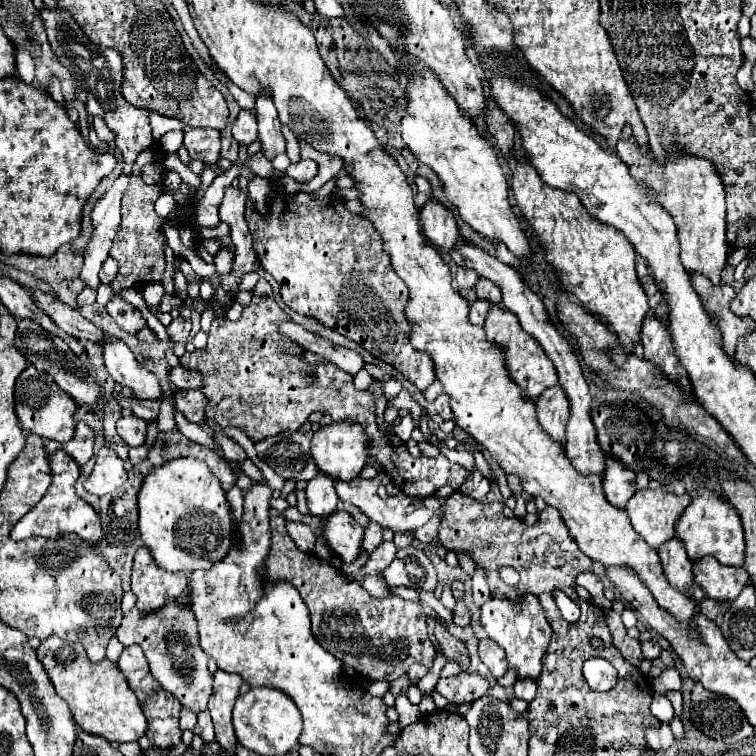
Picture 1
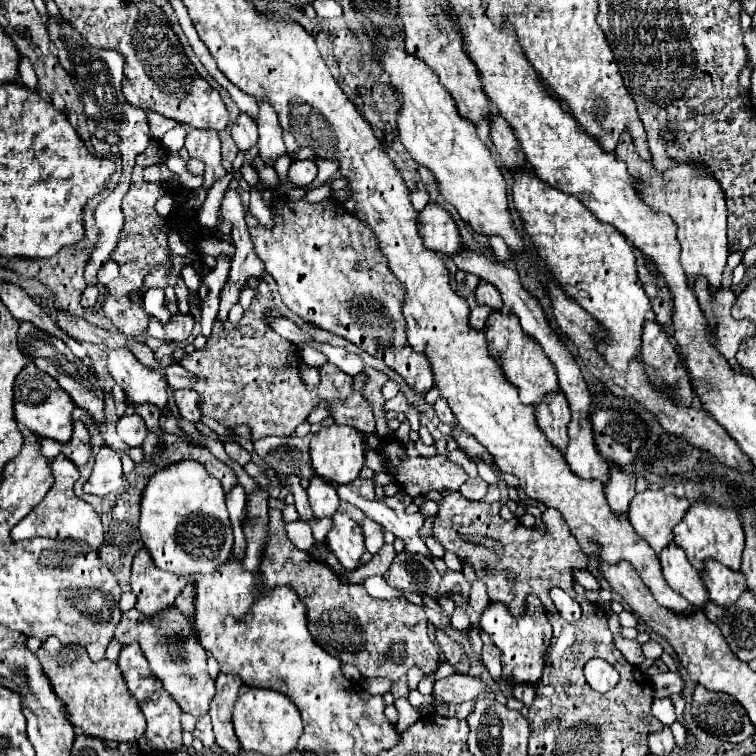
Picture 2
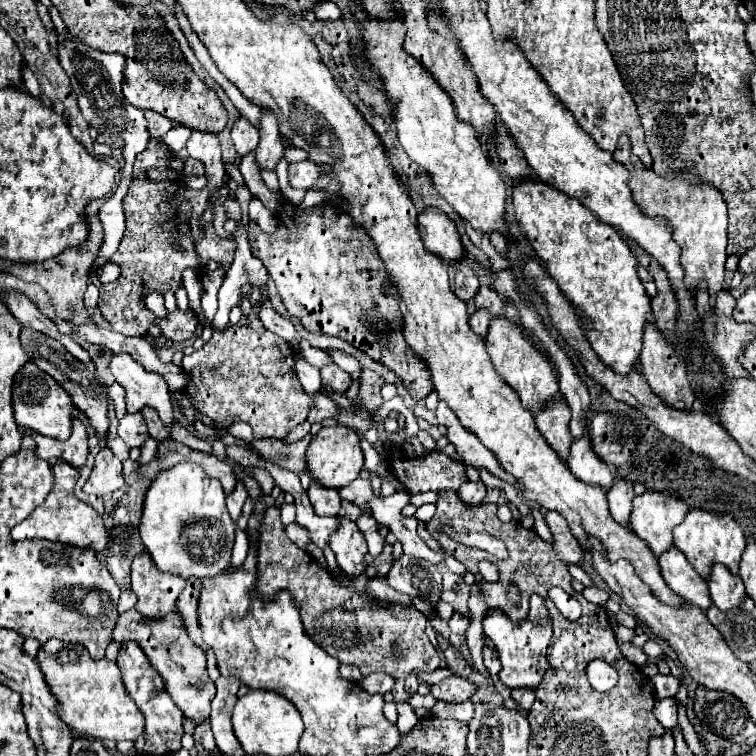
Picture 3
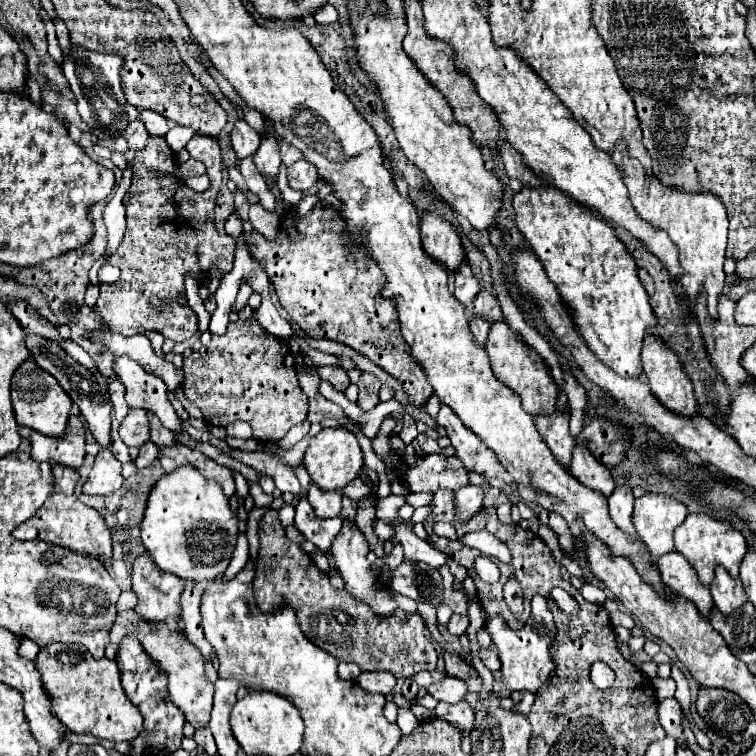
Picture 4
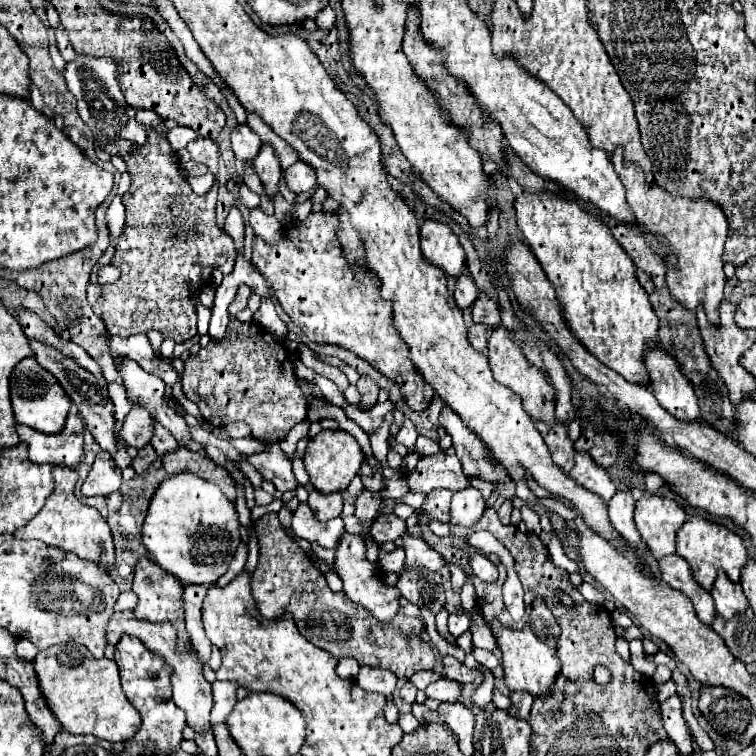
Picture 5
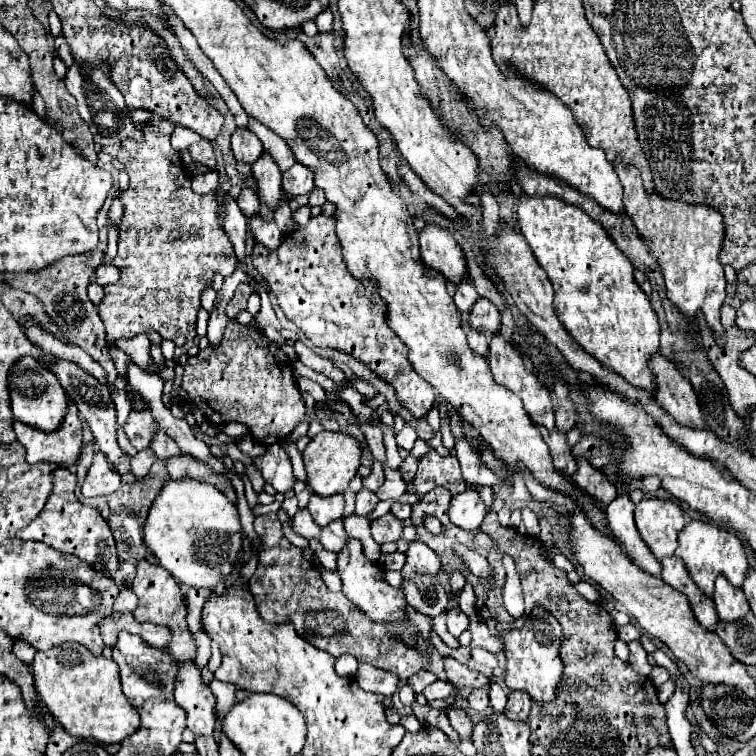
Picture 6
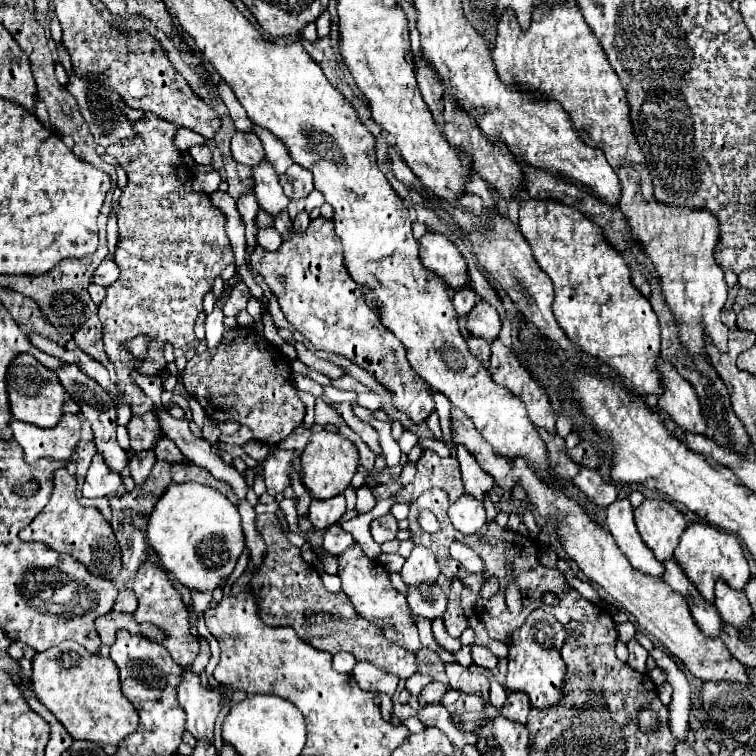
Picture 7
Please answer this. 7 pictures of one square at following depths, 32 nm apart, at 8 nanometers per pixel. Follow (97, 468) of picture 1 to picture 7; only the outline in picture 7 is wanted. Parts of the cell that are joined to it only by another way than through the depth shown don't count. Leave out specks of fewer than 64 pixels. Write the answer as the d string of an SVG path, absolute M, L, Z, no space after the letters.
M96 454L88 474L86 474L86 482L82 486L82 494L86 498L94 498L94 496L106 496L118 490L118 486L122 484L122 478L118 472L114 472L112 468L108 468L108 464L104 464L102 456Z

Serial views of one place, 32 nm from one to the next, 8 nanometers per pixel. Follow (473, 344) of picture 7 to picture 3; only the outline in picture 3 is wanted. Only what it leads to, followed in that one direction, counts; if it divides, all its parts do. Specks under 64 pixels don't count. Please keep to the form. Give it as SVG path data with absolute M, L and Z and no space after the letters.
M474 312L472 318L470 318L470 328L472 328L476 334L484 336L486 330L488 330L488 322L490 322L490 316L488 316L486 312Z

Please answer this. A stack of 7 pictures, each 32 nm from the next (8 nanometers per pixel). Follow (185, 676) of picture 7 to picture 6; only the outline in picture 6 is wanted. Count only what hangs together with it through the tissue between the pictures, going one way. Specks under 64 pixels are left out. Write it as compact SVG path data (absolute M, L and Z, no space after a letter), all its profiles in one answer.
M170 656L178 668L176 684L174 684L174 700L186 710L186 726L196 734L210 736L214 732L214 696L210 686L202 680L200 668L194 660L188 664L180 664L174 656Z

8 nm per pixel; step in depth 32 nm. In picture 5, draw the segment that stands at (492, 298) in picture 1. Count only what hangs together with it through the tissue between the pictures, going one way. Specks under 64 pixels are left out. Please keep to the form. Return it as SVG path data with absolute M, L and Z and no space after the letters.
M480 294L472 306L472 320L488 326L500 324L500 306L488 294Z

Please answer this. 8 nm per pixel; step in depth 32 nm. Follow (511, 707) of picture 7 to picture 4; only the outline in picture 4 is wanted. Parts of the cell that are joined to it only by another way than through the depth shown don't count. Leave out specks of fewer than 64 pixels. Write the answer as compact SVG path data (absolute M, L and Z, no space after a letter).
M512 692L510 694L512 696L512 700L514 700L514 710L516 712L520 712L520 714L528 714L530 712L530 706L532 706L532 702L534 702L534 696L532 696L532 692Z

